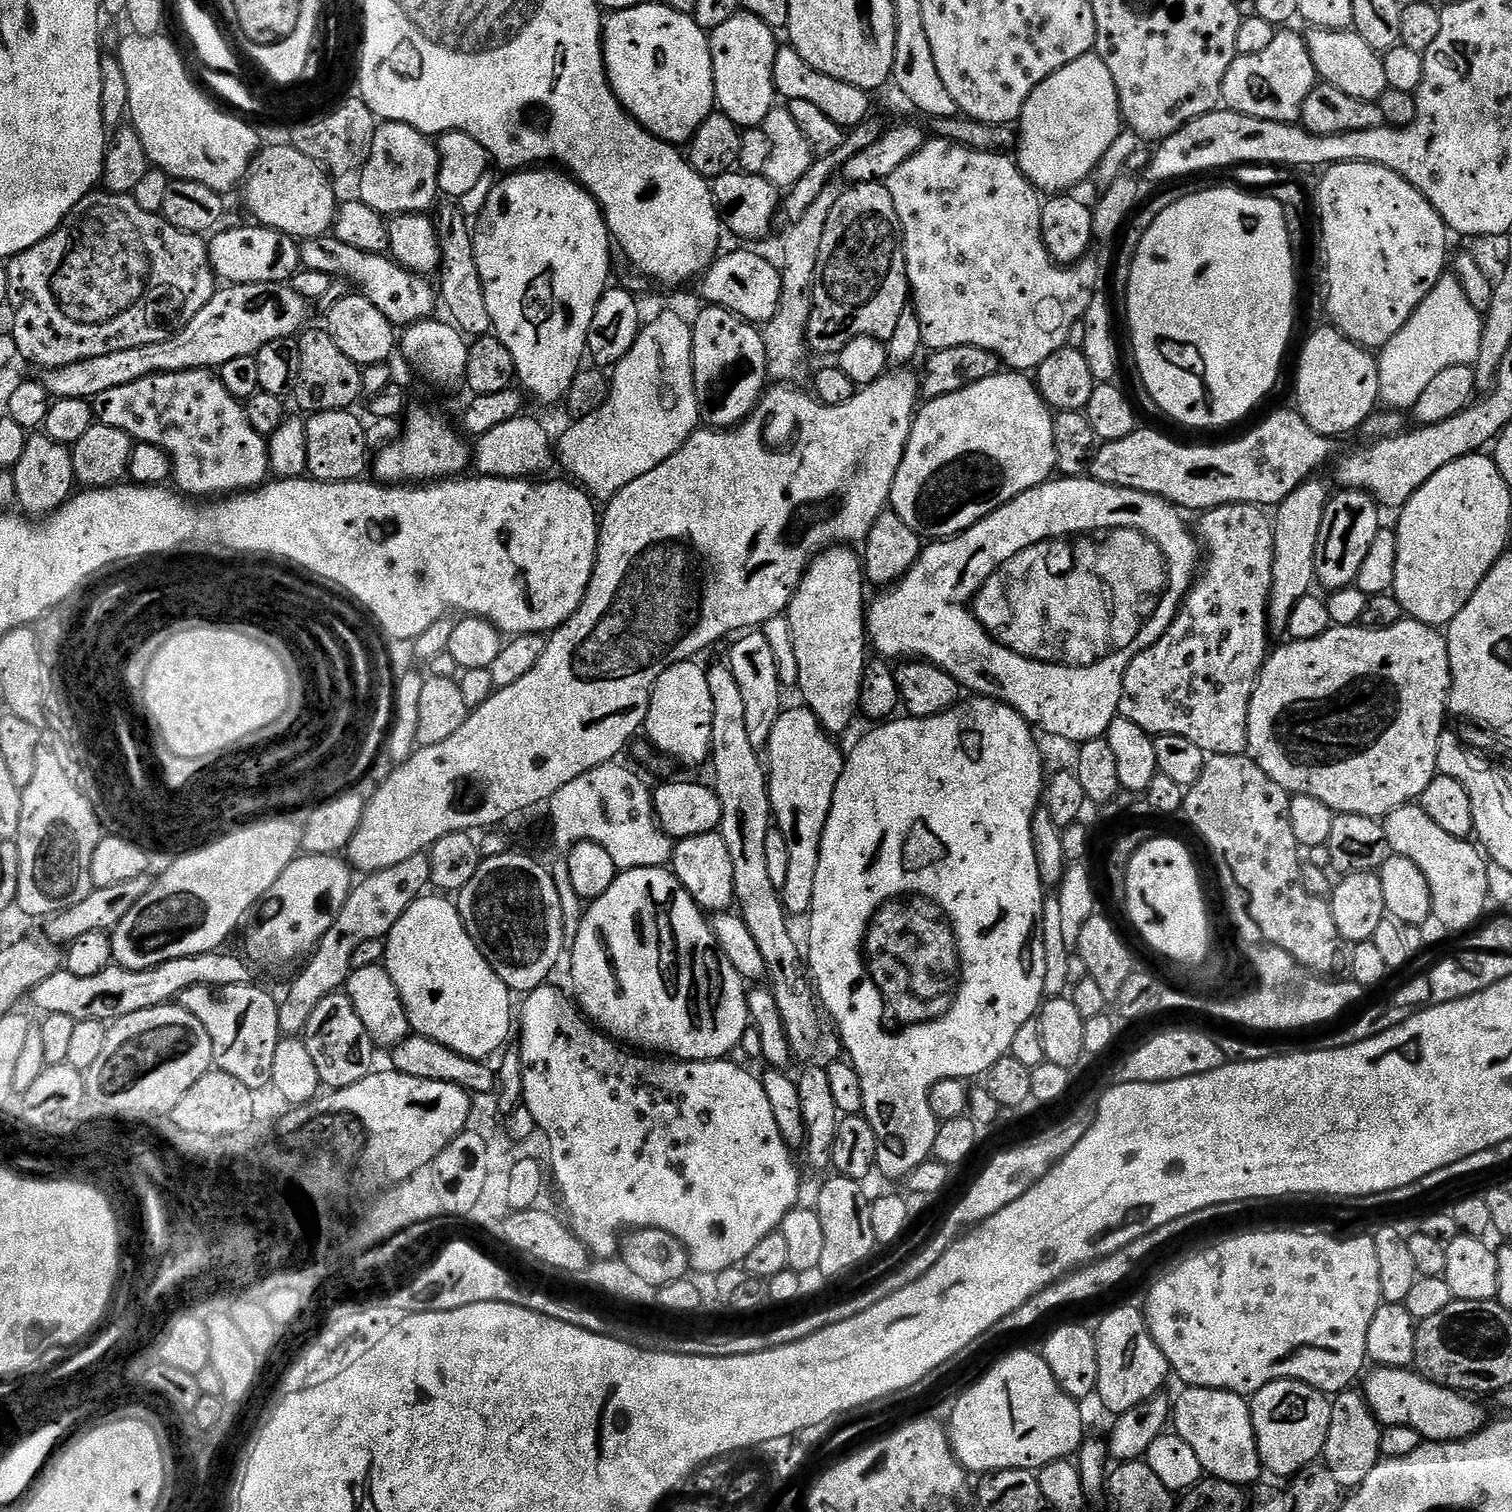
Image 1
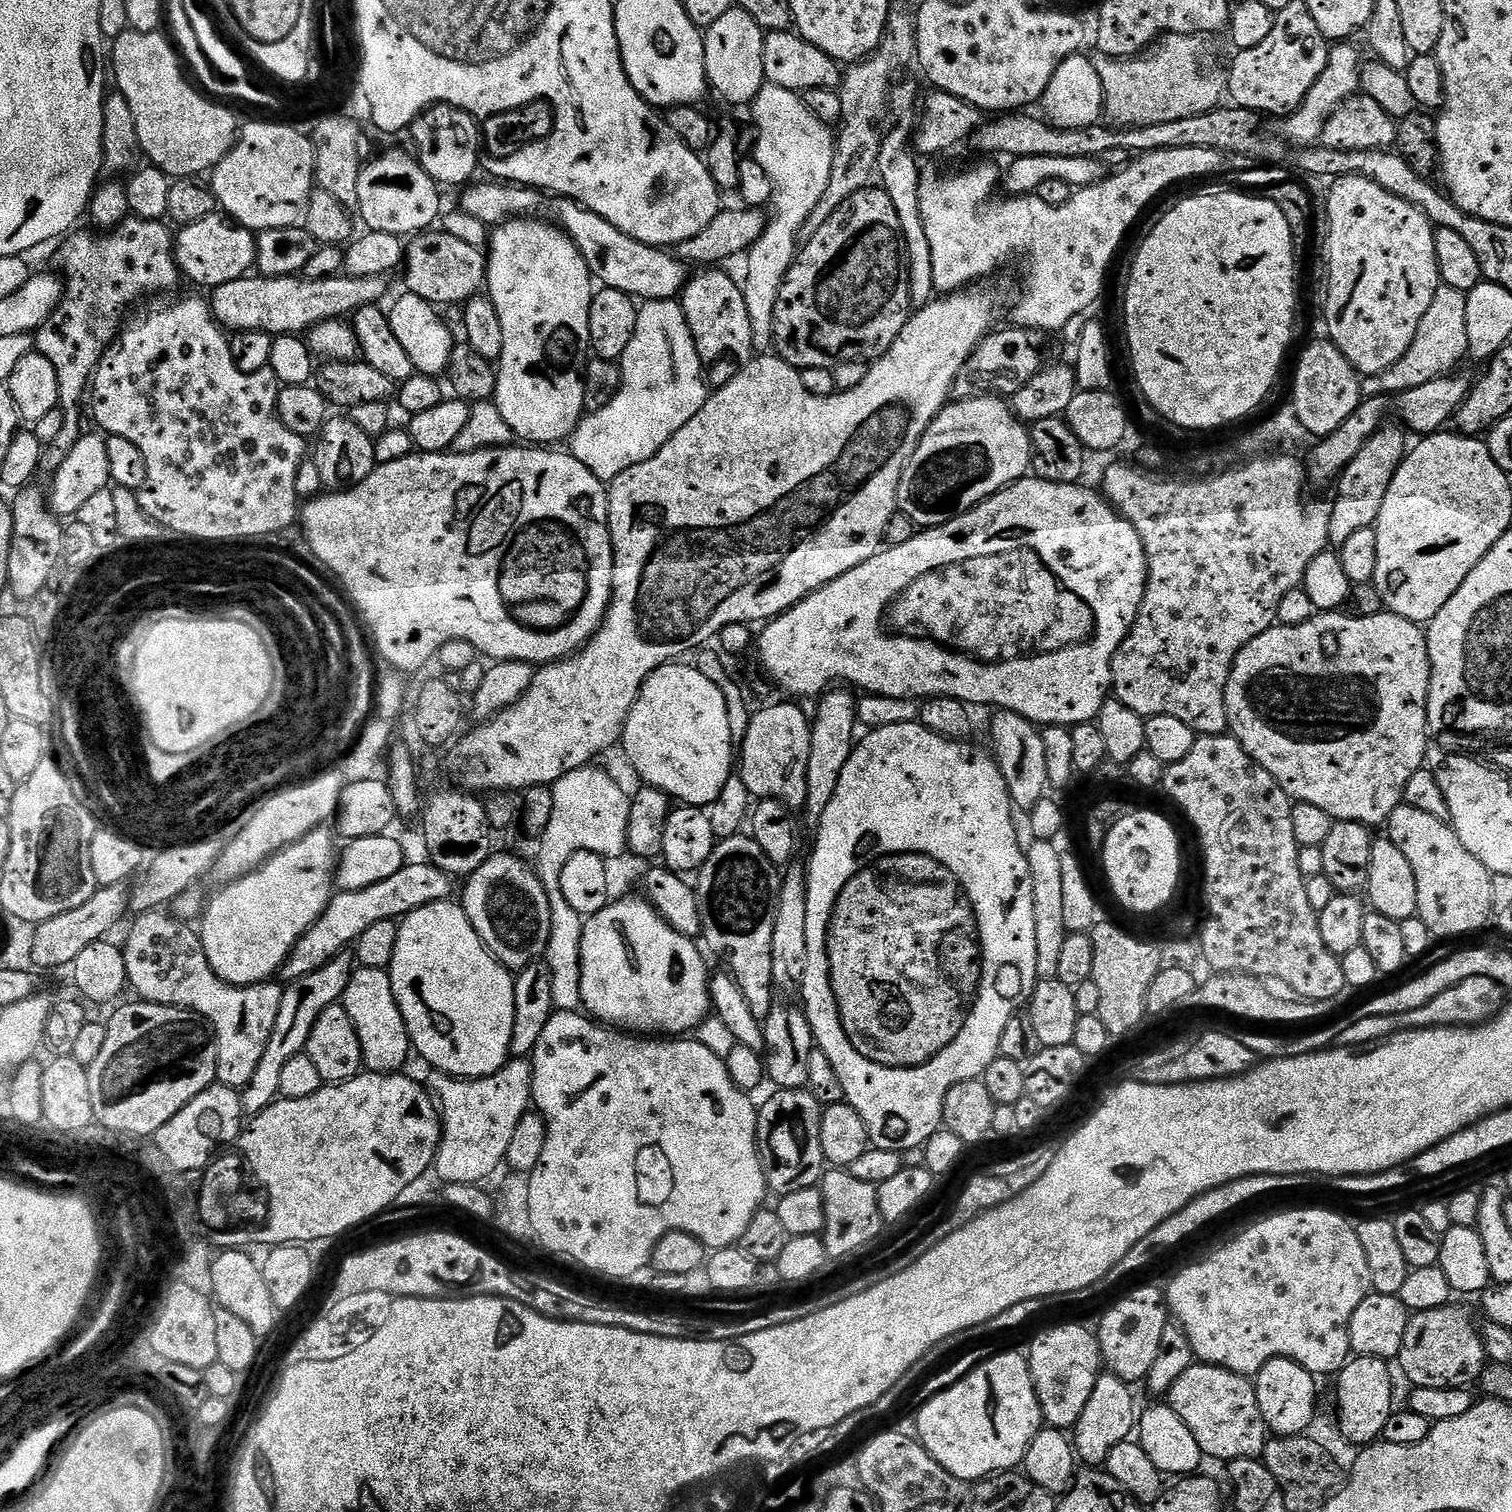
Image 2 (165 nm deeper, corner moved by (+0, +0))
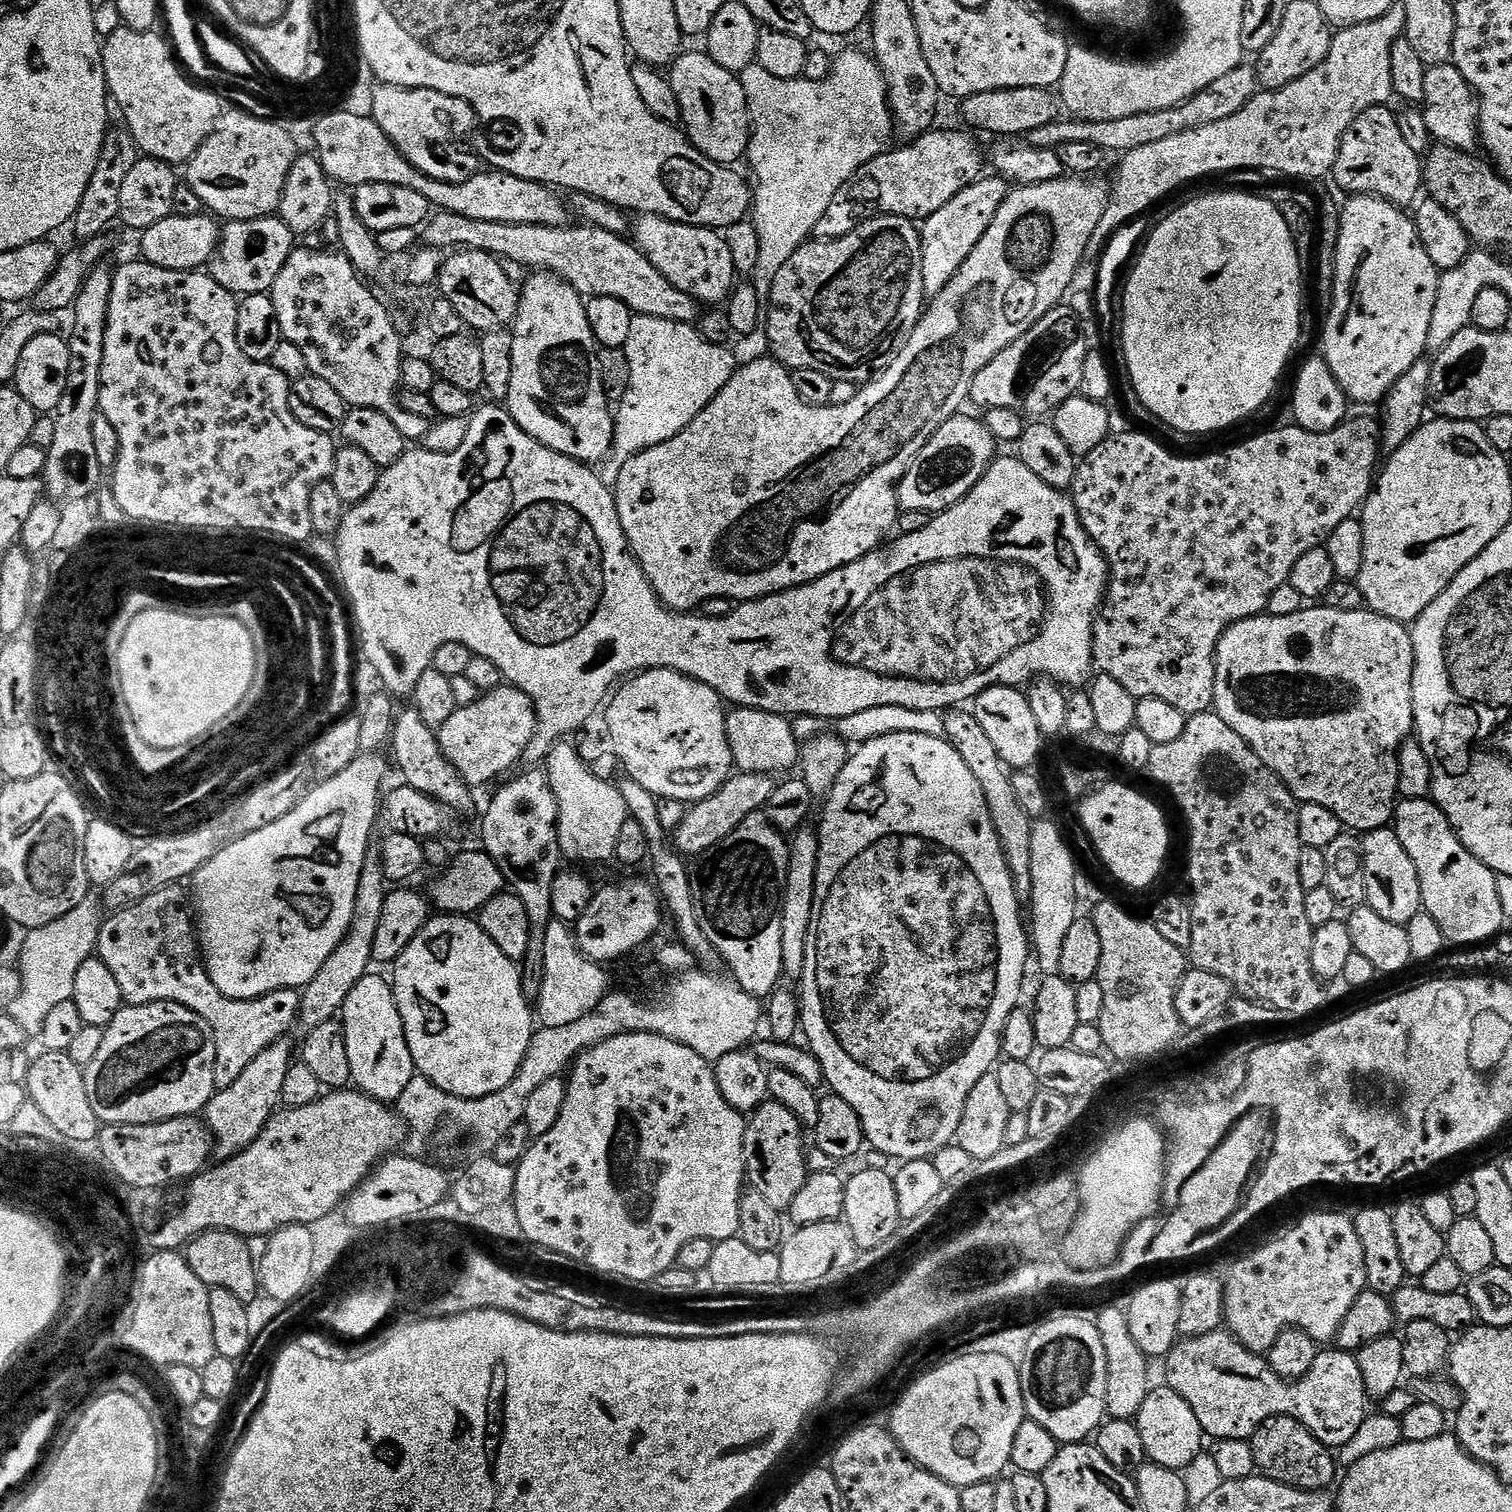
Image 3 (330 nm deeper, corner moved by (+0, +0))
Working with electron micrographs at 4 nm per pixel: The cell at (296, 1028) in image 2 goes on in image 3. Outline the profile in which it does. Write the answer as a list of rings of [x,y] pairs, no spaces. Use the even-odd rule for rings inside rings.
[[[287,1039],[274,1042],[242,1074],[234,1086],[222,1088],[213,1096],[206,1109],[206,1123],[210,1133],[211,1143],[214,1145],[214,1156],[217,1161],[223,1162],[236,1156],[262,1134],[262,1130],[268,1125],[280,1104],[282,1086],[286,1079],[286,1070],[294,1063],[292,1048]],[[217,1156],[217,1157],[216,1157]]]

